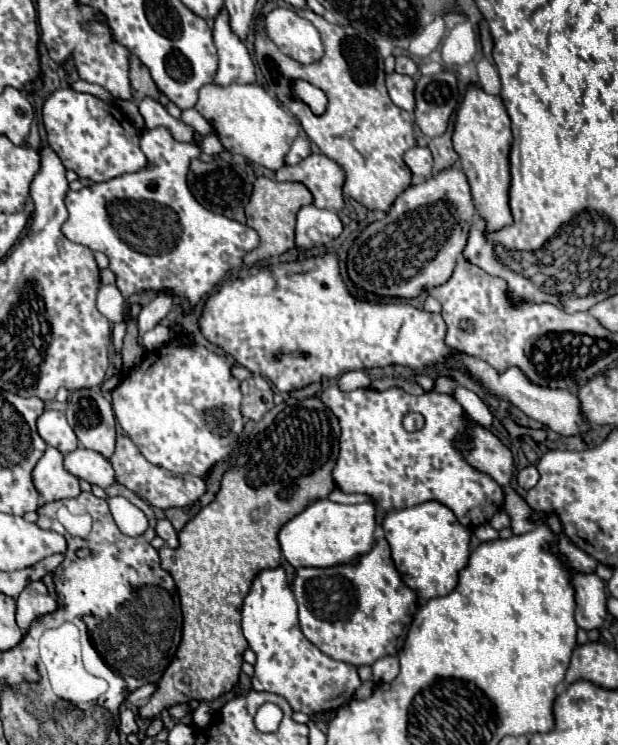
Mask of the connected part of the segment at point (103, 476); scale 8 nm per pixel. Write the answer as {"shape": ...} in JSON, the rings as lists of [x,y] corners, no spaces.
{"shape":[[[78,447],[76,451],[68,453],[64,457],[64,467],[72,475],[86,479],[90,485],[98,485],[102,489],[106,489],[116,481],[112,463],[98,451],[92,451],[86,447]]]}

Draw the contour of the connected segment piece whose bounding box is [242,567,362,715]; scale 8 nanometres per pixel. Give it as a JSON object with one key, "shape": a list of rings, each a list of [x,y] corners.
{"shape":[[[282,567],[266,569],[254,579],[242,607],[242,629],[250,649],[258,657],[252,689],[282,695],[294,711],[314,715],[338,709],[354,697],[354,691],[362,683],[354,665],[330,659],[304,637],[298,625],[296,599]]]}

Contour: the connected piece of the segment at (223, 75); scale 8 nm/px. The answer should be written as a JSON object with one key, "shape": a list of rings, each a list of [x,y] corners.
{"shape":[[[222,13],[214,21],[214,45],[218,49],[218,71],[214,75],[216,85],[230,83],[254,83],[254,63],[246,51],[246,45],[232,33],[228,23],[228,13]]]}

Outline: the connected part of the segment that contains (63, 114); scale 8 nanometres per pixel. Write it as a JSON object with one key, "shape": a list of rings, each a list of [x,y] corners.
{"shape":[[[58,89],[46,99],[42,117],[50,147],[60,155],[64,167],[72,169],[78,177],[102,183],[146,167],[146,155],[140,149],[140,131],[112,103],[74,89]]]}

